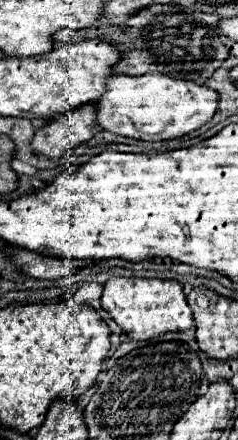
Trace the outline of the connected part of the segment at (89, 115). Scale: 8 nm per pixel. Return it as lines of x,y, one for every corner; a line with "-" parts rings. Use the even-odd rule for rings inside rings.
83,104
63,116
53,118
45,128
37,130
33,138
33,152
59,160
71,154
79,144
93,138
93,126
97,124
95,104

